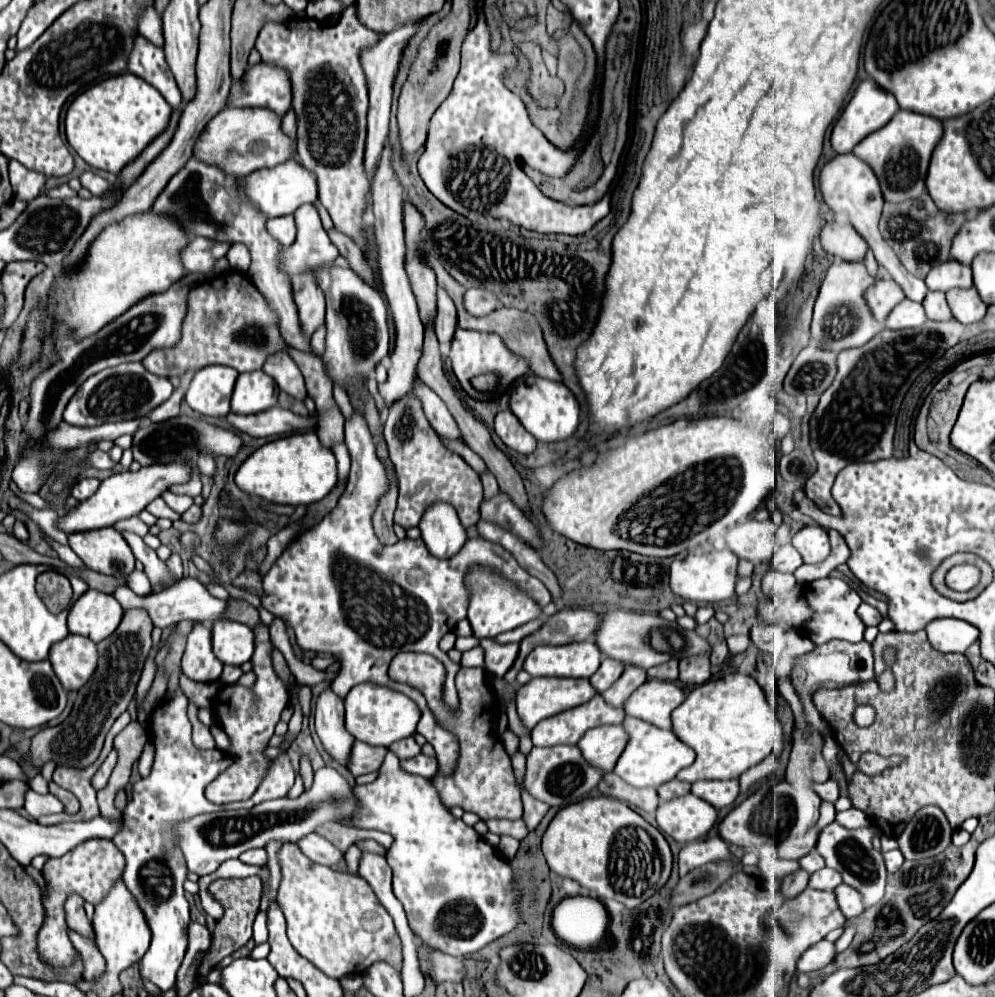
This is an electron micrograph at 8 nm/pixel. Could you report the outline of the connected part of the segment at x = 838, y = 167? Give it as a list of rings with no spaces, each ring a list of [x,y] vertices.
[[[853,153],[837,155],[821,169],[819,183],[821,183],[821,193],[823,193],[825,203],[835,213],[845,213],[849,217],[849,221],[857,229],[857,233],[869,243],[869,247],[875,253],[875,259],[879,261],[879,265],[883,265],[893,275],[893,279],[903,287],[907,299],[923,301],[925,293],[929,291],[925,281],[915,277],[915,275],[911,275],[901,265],[901,261],[897,259],[893,249],[889,249],[889,245],[885,243],[885,239],[881,237],[879,229],[877,229],[877,223],[879,223],[879,217],[881,217],[881,209],[883,209],[883,193],[881,193],[881,187],[877,183],[877,175],[873,173],[873,169],[865,161],[861,161],[857,155],[853,155]]]

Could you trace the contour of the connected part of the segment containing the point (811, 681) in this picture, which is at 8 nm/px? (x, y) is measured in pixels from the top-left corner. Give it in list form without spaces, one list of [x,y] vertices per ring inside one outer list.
[[[833,639],[829,643],[823,643],[819,647],[815,647],[811,653],[805,653],[801,657],[797,657],[793,661],[793,669],[791,669],[791,683],[803,703],[803,711],[805,711],[805,719],[821,733],[821,735],[829,735],[831,729],[825,721],[819,721],[819,713],[813,713],[813,701],[811,695],[825,687],[825,681],[831,683],[839,683],[839,687],[843,685],[853,685],[859,681],[867,681],[873,677],[873,653],[871,653],[871,645],[867,641],[859,641],[859,643],[847,643],[847,641],[839,641]]]

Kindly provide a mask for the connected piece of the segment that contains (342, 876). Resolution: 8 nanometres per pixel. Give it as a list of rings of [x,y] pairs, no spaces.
[[[283,843],[277,859],[281,865],[277,903],[285,913],[287,937],[297,953],[333,979],[341,979],[347,973],[363,973],[375,961],[389,961],[401,967],[401,941],[393,919],[363,877],[317,865],[291,843]]]

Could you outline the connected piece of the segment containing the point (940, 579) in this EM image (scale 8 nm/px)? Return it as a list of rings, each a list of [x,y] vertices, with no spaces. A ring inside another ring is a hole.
[[[957,553],[957,555],[953,555],[953,557],[945,559],[945,561],[935,569],[935,573],[933,573],[933,587],[935,587],[941,595],[947,595],[947,597],[951,597],[951,595],[953,595],[953,593],[951,593],[951,589],[945,585],[945,573],[947,573],[953,565],[963,563],[963,559],[965,559],[965,555],[963,555],[963,553]]]

